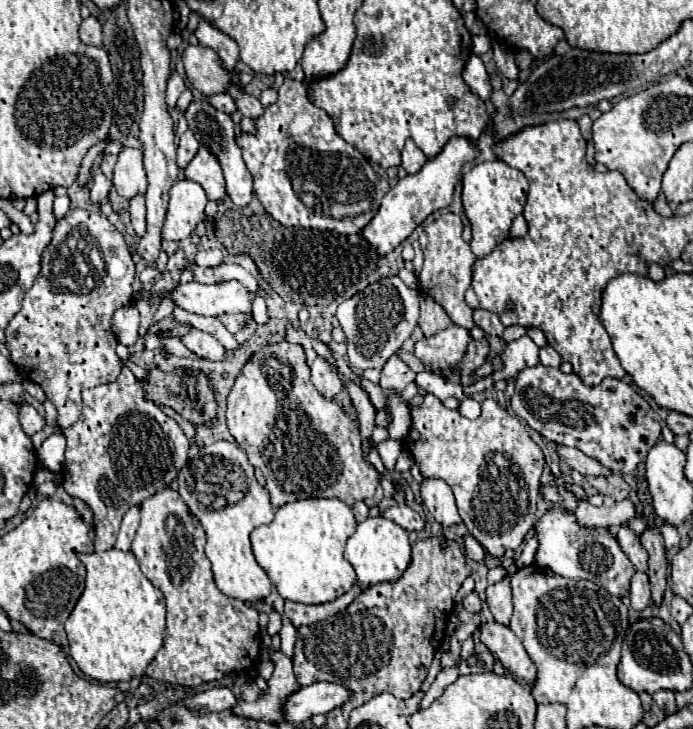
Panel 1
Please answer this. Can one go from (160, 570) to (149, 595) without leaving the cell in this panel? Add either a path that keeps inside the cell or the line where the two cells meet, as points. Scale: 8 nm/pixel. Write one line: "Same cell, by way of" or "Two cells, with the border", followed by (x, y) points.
Two cells, with the border (131, 551), (138, 559), (144, 576), (164, 594), (167, 610), (164, 645), (161, 650), (158, 650), (150, 664), (148, 664), (145, 674)

